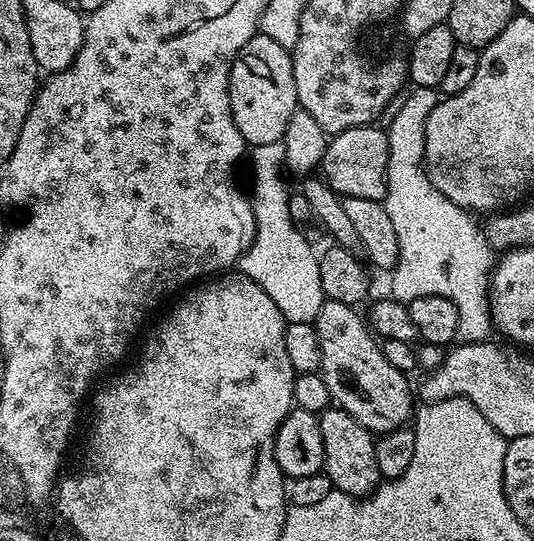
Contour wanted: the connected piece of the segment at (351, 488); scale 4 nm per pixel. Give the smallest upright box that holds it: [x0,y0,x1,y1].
[318,406,381,498]

